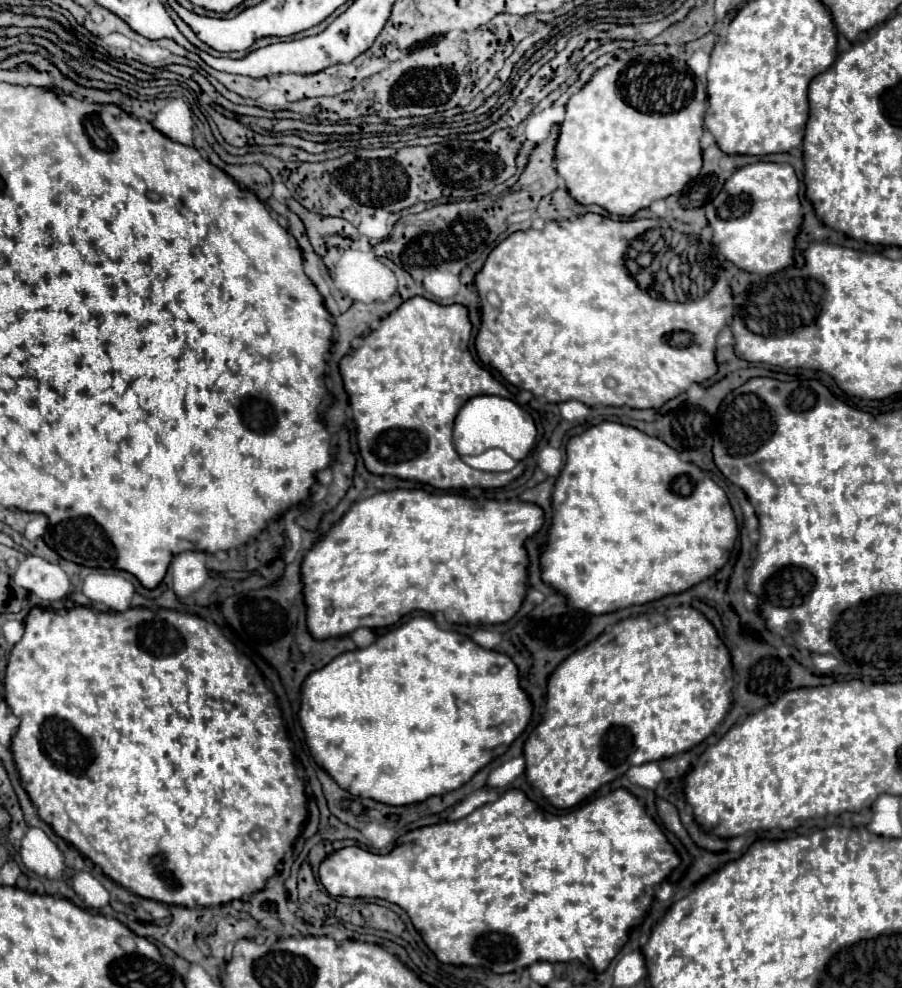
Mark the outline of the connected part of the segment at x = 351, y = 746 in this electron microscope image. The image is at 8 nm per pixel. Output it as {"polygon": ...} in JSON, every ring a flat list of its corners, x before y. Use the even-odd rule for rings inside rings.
{"polygon":[[413,617,413,619,405,621,403,625,391,629,389,633,381,635,373,645,369,645,365,649,347,651,347,653,335,657,323,669,311,673,305,679,303,689,301,689,299,721,301,721,303,729,307,729,307,745,309,745,311,753,313,753,315,761,319,765,323,765,323,769,343,789,347,789,351,795,369,797,369,799,375,799,375,801,385,803,385,805,411,805,411,803,425,801,431,795,445,795,445,793,455,791,461,785,465,785,479,769,483,769,493,757,497,757,497,747,501,745,501,741,505,741,503,731,509,731,509,745,511,745,513,739,519,737,523,733,523,729,527,727,527,723,531,719,531,713,533,713,531,699,521,689,517,667,515,667,515,663,513,663,513,659,509,655,485,649,485,647,477,645,475,641,471,641,469,637,459,635,455,631,439,629,431,617],[495,717,509,717,507,727,495,725]]}

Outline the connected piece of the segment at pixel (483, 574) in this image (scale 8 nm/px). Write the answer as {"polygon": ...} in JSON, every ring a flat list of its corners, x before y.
{"polygon":[[395,489,361,499,303,559,307,627,315,639,329,639,349,635,359,627,391,627,417,609,441,611,449,623,459,625,505,623,515,617,527,597,529,553,525,541,541,531,543,521,543,509,525,501,429,495,423,489]]}

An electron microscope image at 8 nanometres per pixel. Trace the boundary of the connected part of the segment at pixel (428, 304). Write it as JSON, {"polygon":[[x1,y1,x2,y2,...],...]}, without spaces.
{"polygon":[[413,297,413,299,407,299,397,311,393,311,391,315,387,315,379,329,373,331,369,337,363,339,363,345,357,347,353,351,353,355,345,355,339,363,339,369,341,369,341,375,343,375,343,385,345,385,345,391,349,391,349,399,351,399,351,409,353,409,353,417,355,417,355,423,357,423,357,445,359,445,359,451,361,451,361,457,365,461,365,467,367,471,375,473,375,475,395,475,399,479,409,479,409,481,421,481,421,483,427,483,435,489,467,489,467,487,481,487,481,489,491,489,491,487,503,487,507,483,511,483,515,479,513,473,487,473,487,471,477,471,469,465,465,465,459,457,459,453,455,451,453,447,453,421,457,417,457,411,463,407,463,403,471,397,477,397,477,395,499,395,508,399,515,399,512,395,487,369,483,369,471,355,469,351,469,339,471,339,471,321,469,321,469,309,465,305,449,305,449,307,443,307,435,301,429,301,425,297]]}

